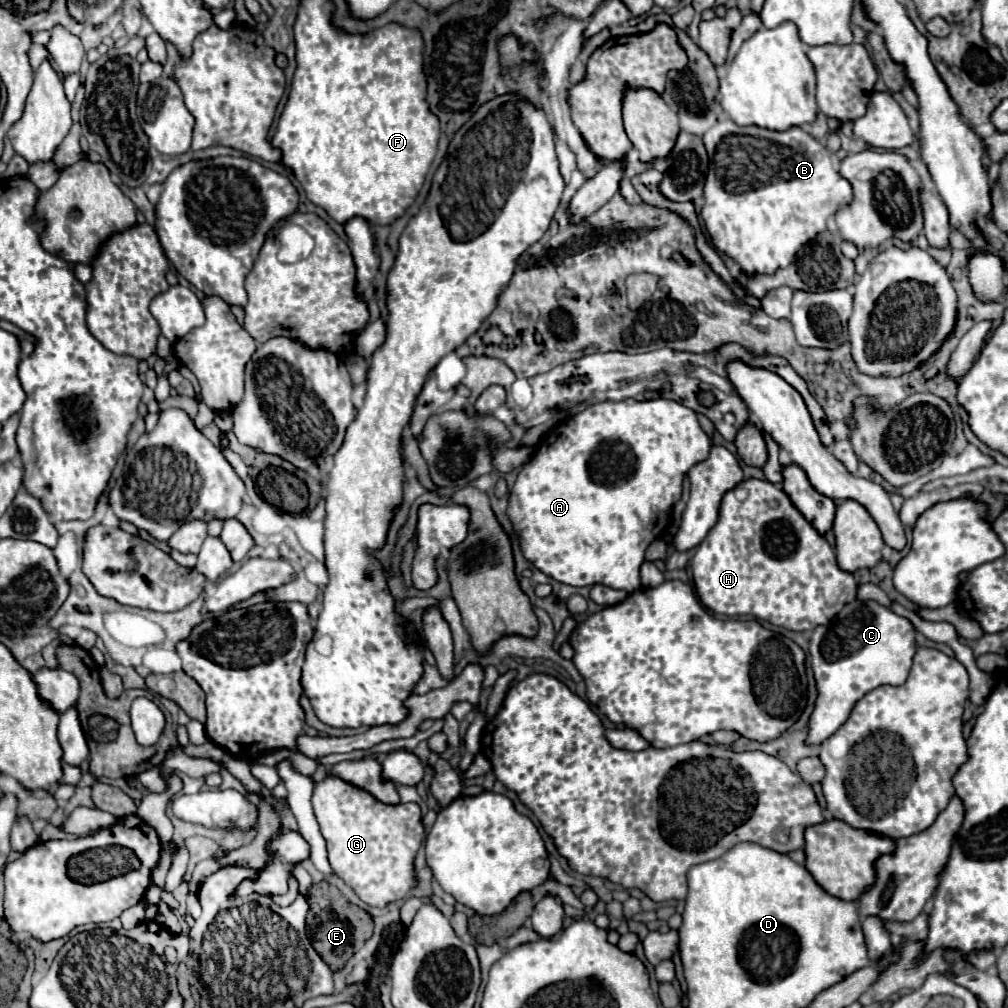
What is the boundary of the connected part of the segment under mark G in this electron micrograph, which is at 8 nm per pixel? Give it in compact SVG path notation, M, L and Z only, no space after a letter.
M325 777L313 787L313 811L327 841L329 863L361 901L371 907L387 907L403 899L415 881L415 855L425 837L417 803L379 803L371 793L339 777Z

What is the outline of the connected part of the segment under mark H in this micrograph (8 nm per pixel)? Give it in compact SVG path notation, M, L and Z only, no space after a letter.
M747 479L743 485L749 491L747 499L739 501L735 491L723 495L719 519L691 559L693 583L701 603L721 615L753 615L789 631L813 631L817 625L827 625L847 603L855 601L857 581L839 569L831 545L797 511L783 489L759 479Z

